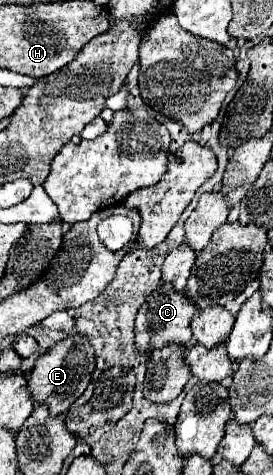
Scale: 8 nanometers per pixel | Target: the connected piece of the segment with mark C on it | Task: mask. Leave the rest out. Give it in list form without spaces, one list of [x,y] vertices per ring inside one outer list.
[[[158,285],[156,291],[148,295],[144,305],[140,307],[136,315],[136,351],[138,353],[152,353],[154,349],[160,349],[164,345],[182,345],[184,351],[190,351],[192,347],[192,333],[190,333],[190,321],[194,317],[196,309],[190,303],[190,299],[184,293],[174,291],[170,285]]]

